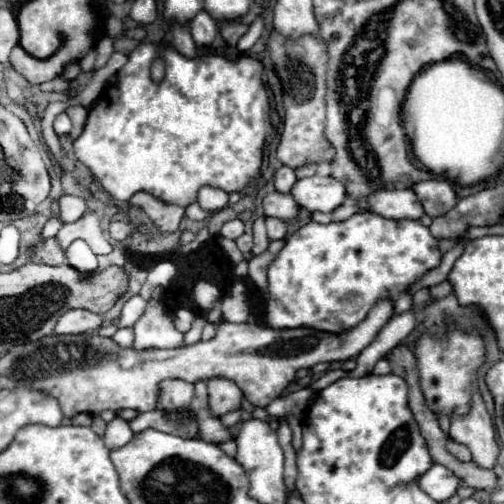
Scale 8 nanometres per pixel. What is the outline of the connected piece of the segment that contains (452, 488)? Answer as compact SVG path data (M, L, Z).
M433 464L423 476L419 476L417 482L437 502L445 502L447 498L451 498L461 484L461 480L441 464Z

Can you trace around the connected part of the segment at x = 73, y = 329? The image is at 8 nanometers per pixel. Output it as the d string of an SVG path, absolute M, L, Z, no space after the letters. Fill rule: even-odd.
M69 310L65 312L57 326L55 334L85 334L91 330L97 330L103 324L103 318L99 314L93 314L89 310Z

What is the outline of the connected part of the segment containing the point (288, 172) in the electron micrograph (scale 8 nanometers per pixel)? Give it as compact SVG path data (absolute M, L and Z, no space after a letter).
M281 166L277 172L275 172L275 190L287 194L293 184L295 184L295 170L291 166Z

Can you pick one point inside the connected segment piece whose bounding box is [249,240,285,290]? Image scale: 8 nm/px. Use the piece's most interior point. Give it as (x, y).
(258, 265)

